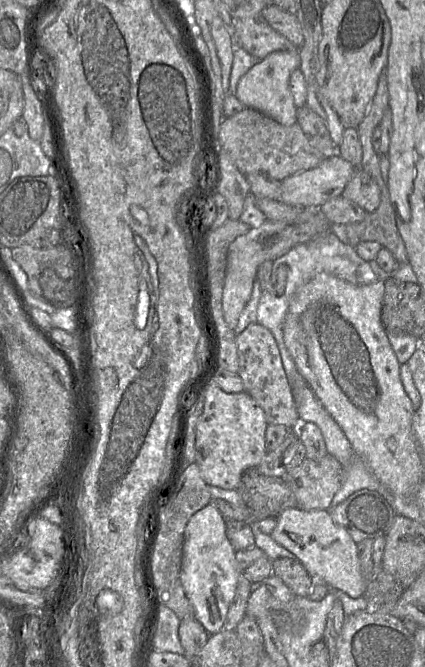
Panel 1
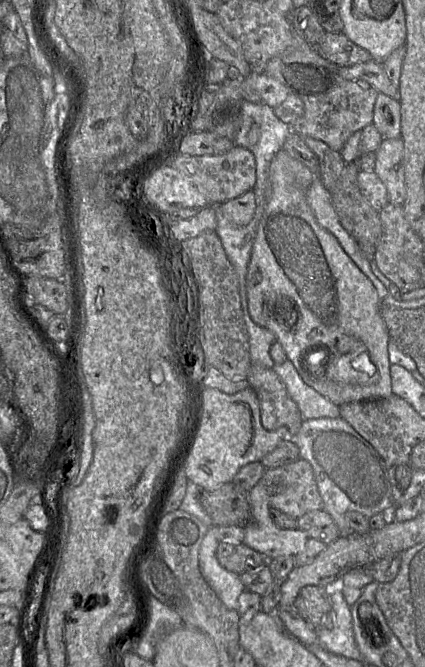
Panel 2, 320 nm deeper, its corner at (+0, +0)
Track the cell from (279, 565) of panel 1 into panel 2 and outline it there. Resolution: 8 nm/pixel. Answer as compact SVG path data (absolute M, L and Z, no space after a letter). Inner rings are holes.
M308 585L301 588L293 607L314 628L318 628L322 617L330 613L332 604L322 586Z

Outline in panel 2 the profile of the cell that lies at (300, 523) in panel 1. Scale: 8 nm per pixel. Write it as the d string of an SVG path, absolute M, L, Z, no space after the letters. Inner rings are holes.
M263 483L249 491L250 518L246 525L243 544L265 555L268 559L296 556L308 540L308 535L296 529L278 527L270 517L270 504Z

